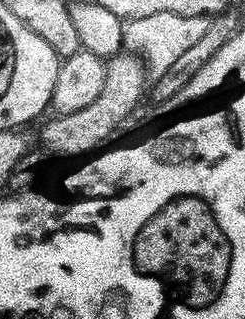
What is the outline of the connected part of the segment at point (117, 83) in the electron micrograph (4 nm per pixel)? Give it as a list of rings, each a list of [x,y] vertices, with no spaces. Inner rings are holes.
[[[120,52],[106,63],[106,68],[105,84],[99,89],[97,100],[77,112],[63,114],[44,124],[42,149],[52,155],[64,154],[67,158],[75,159],[90,155],[98,151],[106,143],[103,141],[134,112],[139,97],[145,94],[145,73],[139,58],[130,52]]]

